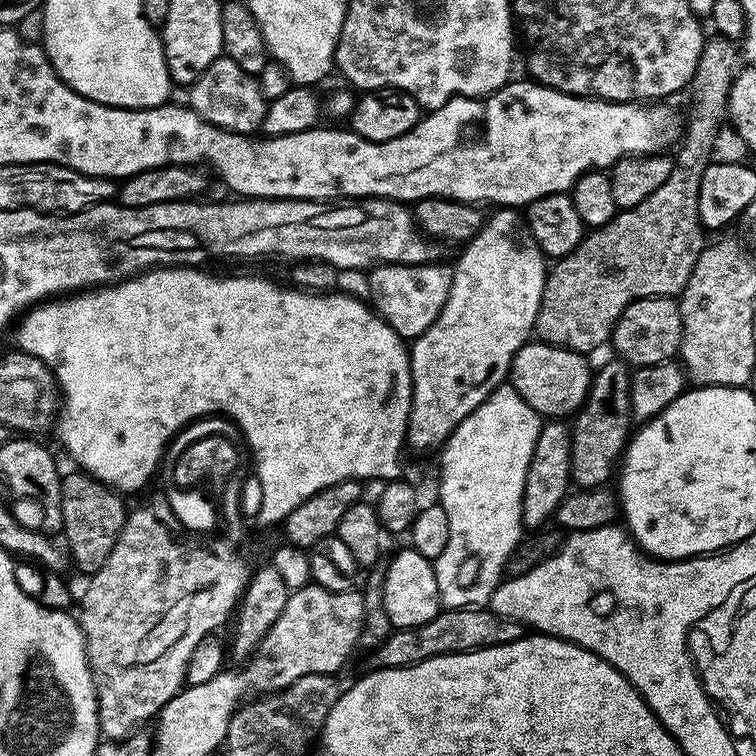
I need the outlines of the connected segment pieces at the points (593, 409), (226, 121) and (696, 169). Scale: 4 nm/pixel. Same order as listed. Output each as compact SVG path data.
M612 358L609 364L595 369L588 397L584 399L584 405L575 413L570 424L572 429L570 474L572 483L577 489L598 488L607 485L611 476L613 479L634 424L631 381L632 372L629 365L619 358Z
M223 54L190 85L188 93L192 111L227 132L259 133L263 129L269 103L262 94L259 79Z
M719 34L709 35L707 39L705 39L704 45L702 46L702 54L698 58L698 66L694 70L694 78L690 85L690 91L692 91L692 113L689 114L688 120L686 116L686 131L683 133L682 139L675 149L677 152L674 152L672 169L670 170L670 175L666 178L666 182L662 182L662 186L658 186L658 190L654 190L654 194L650 194L650 198L645 198L642 202L638 202L638 206L617 211L616 217L614 217L609 224L605 224L602 228L589 231L584 239L581 240L580 245L578 245L571 254L559 257L559 259L553 263L556 265L554 265L553 268L551 265L551 267L547 269L544 278L544 289L542 290L542 302L538 306L536 327L534 329L535 335L539 337L543 343L552 344L556 348L568 348L571 352L592 354L595 348L600 348L603 344L607 345L609 341L611 341L612 331L616 329L616 321L619 320L620 315L626 310L626 306L630 302L641 300L647 296L670 296L676 298L683 292L684 287L688 284L690 274L698 262L701 252L703 252L706 247L706 239L704 240L706 229L704 225L701 224L700 215L698 214L698 194L702 190L702 174L706 174L708 165L713 163L714 160L714 156L712 156L712 143L716 140L716 127L718 127L723 120L725 123L726 120L728 95L732 89L732 77L735 76L738 71L736 56L738 60L737 41L729 40L727 36L721 36Z

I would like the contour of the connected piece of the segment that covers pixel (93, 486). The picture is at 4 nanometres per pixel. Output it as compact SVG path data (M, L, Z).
M65 471L60 478L63 543L71 563L73 560L77 570L91 578L98 570L102 570L102 566L106 566L106 558L110 558L110 550L114 550L118 534L122 534L122 526L128 521L129 509L124 508L125 497L121 493L95 480L86 471L72 471L76 472Z

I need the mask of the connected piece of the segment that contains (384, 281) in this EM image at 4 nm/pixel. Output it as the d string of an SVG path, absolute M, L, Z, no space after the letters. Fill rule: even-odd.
M443 263L434 264L377 264L367 273L368 292L372 295L370 304L379 315L398 333L405 341L411 342L416 337L430 330L430 326L435 324L442 306L446 306L446 298L450 295L452 285L452 268Z

